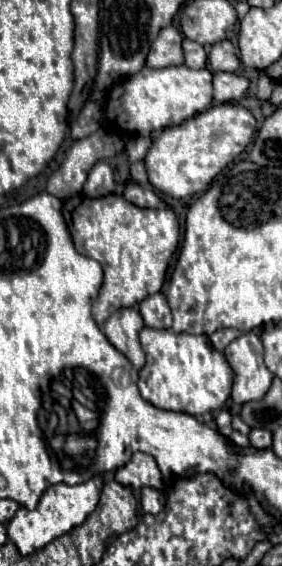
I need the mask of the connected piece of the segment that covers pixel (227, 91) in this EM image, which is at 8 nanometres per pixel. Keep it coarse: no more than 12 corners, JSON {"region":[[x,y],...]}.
{"region":[[214,72],[214,100],[238,102],[248,78]]}

